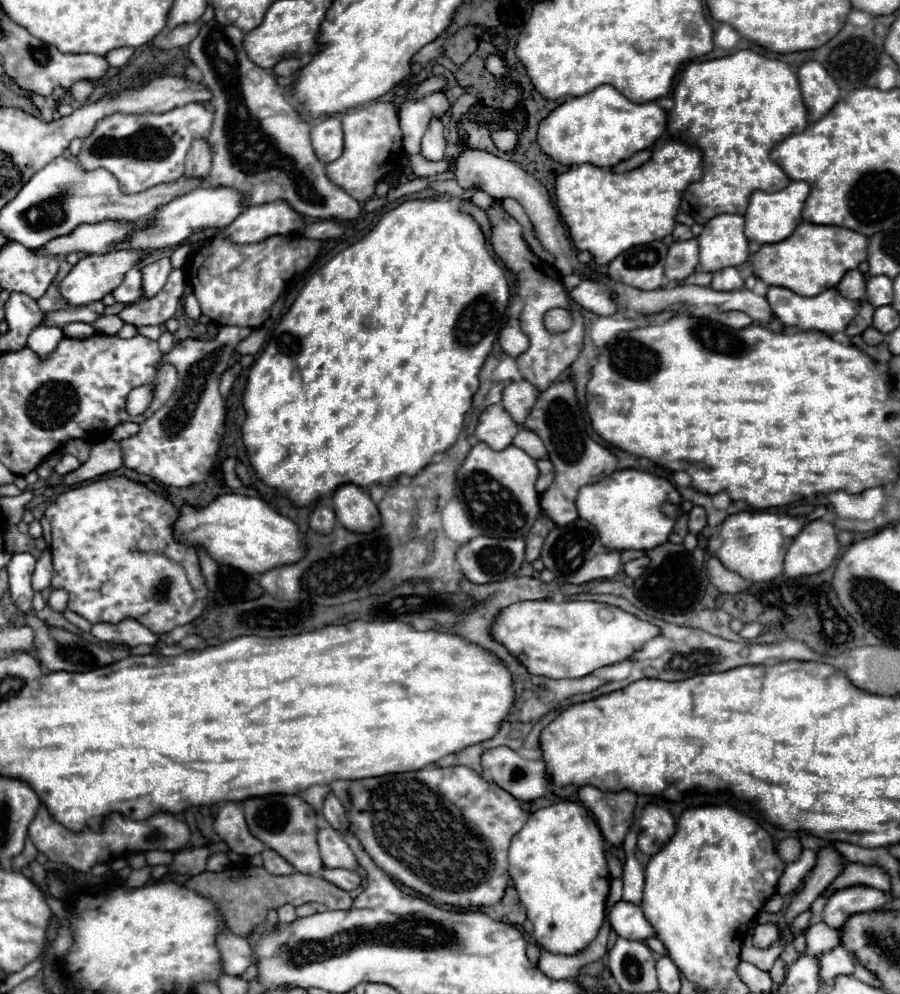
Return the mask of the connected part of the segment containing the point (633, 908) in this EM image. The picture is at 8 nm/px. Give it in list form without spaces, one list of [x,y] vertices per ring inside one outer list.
[[[618,901],[618,903],[614,903],[610,907],[608,917],[610,917],[612,929],[620,937],[624,937],[624,939],[646,941],[650,937],[656,937],[656,931],[648,923],[648,919],[644,917],[640,905],[632,905],[632,903],[626,903],[626,901]]]

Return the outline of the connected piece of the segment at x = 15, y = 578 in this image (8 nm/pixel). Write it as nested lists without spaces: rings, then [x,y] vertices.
[[[16,553],[12,555],[10,563],[8,563],[8,591],[10,591],[10,599],[14,603],[14,607],[22,613],[28,613],[32,609],[32,573],[34,573],[34,565],[36,559],[30,553]]]

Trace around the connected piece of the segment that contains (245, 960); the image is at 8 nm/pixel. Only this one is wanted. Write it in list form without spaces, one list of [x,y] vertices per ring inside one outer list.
[[[228,929],[220,933],[218,947],[222,953],[222,963],[224,963],[224,973],[226,975],[242,975],[252,963],[254,963],[254,951],[252,945]]]

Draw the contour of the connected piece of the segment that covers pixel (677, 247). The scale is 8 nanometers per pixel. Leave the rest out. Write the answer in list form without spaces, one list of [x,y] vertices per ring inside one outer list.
[[[674,241],[666,257],[666,277],[670,281],[684,281],[698,265],[698,241]]]

